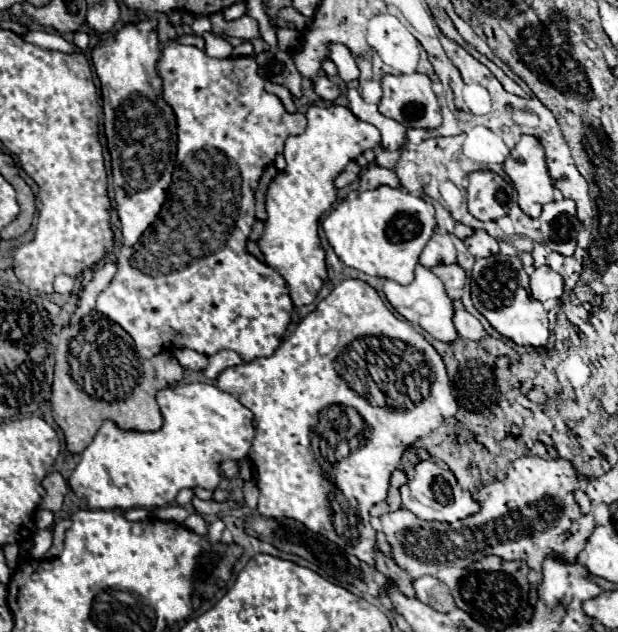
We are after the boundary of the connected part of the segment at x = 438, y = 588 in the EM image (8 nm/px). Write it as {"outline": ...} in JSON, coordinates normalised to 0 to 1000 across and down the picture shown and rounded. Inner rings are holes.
{"outline":[[[684,911],[684,915],[672,918],[668,930],[672,930],[675,949],[681,949],[684,956],[691,956],[710,968],[727,968],[736,962],[736,953],[733,953],[733,943],[727,940],[727,930],[701,911]]]}

